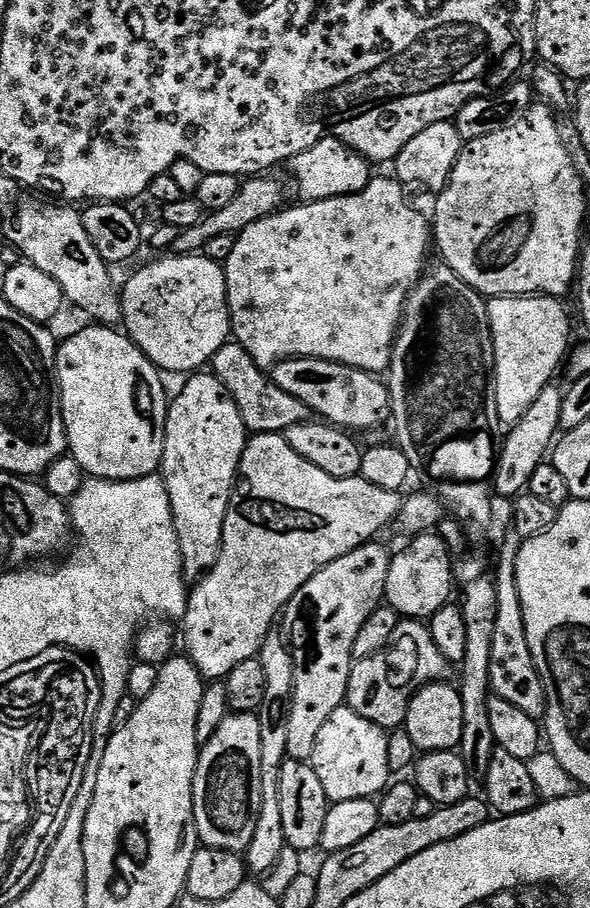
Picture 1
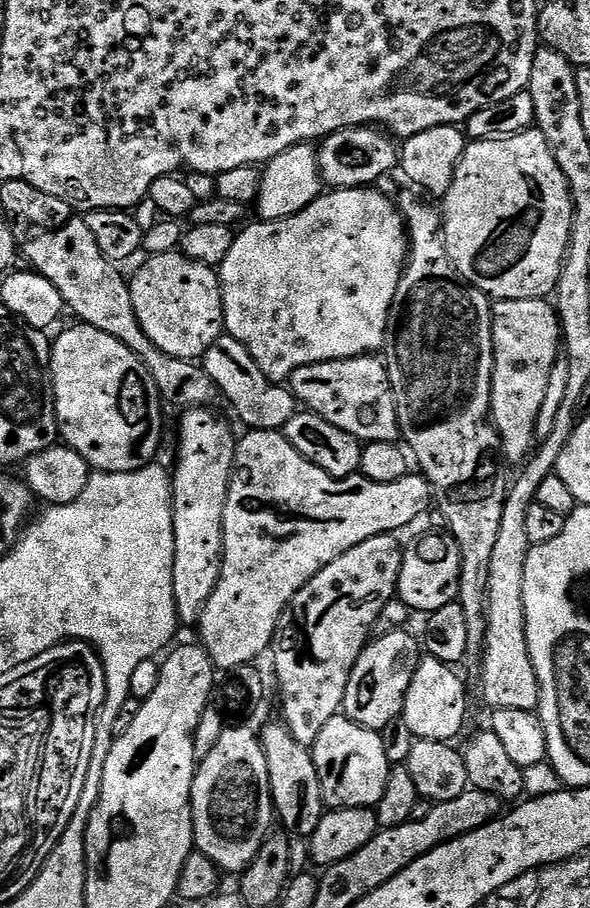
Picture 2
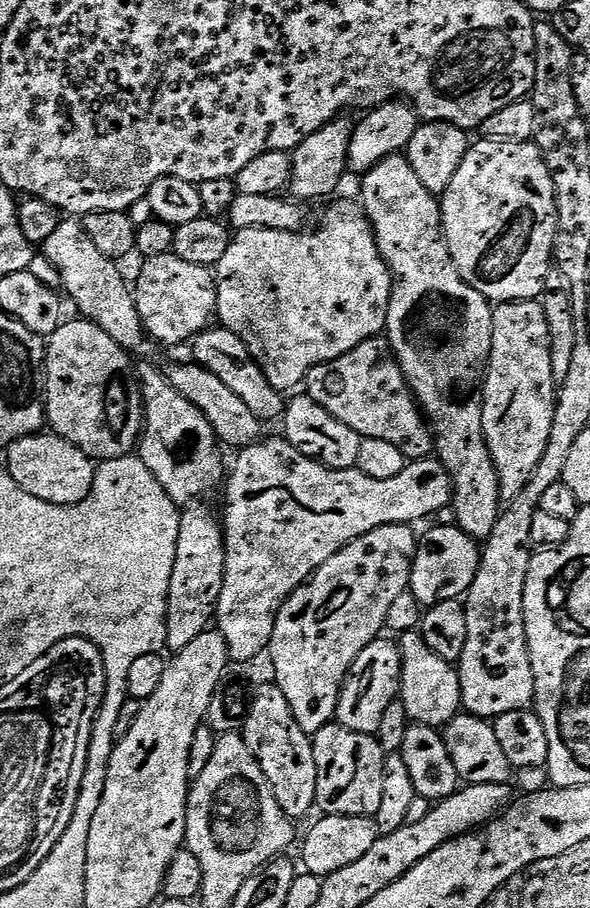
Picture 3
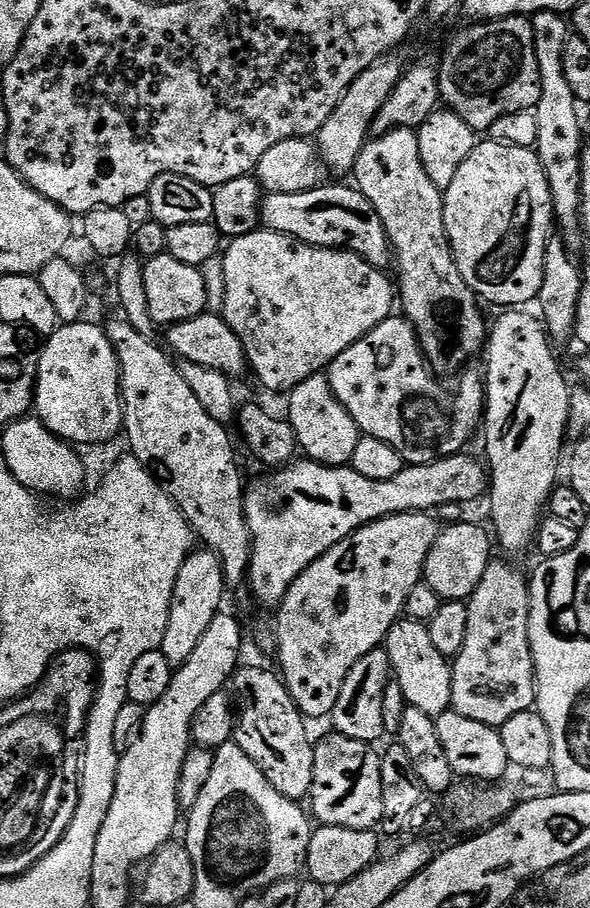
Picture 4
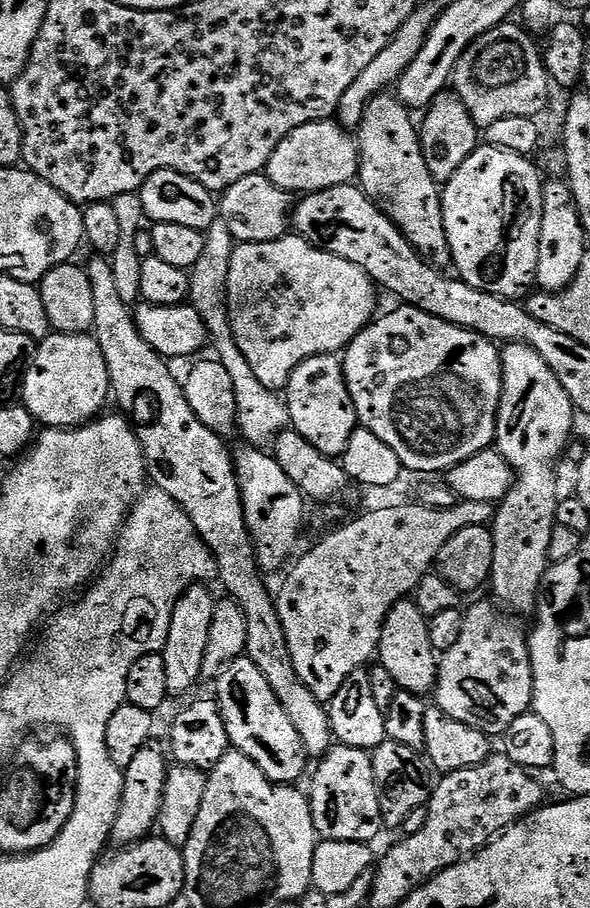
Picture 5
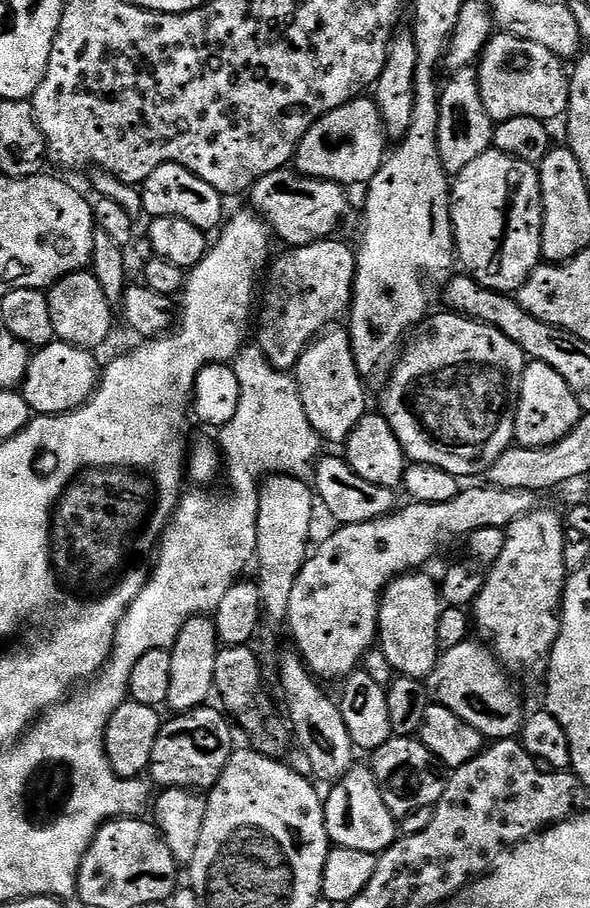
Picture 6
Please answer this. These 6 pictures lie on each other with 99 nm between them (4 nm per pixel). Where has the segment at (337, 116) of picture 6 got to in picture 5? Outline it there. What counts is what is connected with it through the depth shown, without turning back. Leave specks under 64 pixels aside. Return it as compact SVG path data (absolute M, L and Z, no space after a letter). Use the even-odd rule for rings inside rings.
M331 119L310 122L286 134L286 138L278 142L278 150L270 154L266 175L283 192L307 194L353 183L359 171L360 145L357 137L335 119Z

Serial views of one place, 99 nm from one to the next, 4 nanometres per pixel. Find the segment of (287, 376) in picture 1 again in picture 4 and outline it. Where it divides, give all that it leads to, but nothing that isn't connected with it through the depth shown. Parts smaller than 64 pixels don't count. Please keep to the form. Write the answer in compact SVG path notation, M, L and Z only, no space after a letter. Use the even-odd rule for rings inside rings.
M393 314L379 324L374 330L370 330L370 334L366 334L358 342L354 342L354 346L350 346L346 350L342 350L342 354L338 354L338 358L334 358L334 362L329 364L326 369L326 375L330 382L330 390L334 390L334 398L338 398L338 402L342 402L342 406L346 406L346 410L350 414L350 418L354 418L354 422L360 427L361 433L365 436L373 436L382 442L386 442L390 446L394 446L398 450L400 457L404 459L405 465L413 464L433 464L435 460L441 460L447 456L458 456L465 451L464 448L472 440L472 435L477 435L478 429L481 427L484 418L484 405L486 403L486 384L476 372L465 371L459 377L460 393L457 396L451 396L450 393L444 392L444 388L439 379L434 375L431 368L428 367L428 361L424 358L424 352L420 349L420 340L416 337L415 330L412 329L412 323L405 320L403 315Z

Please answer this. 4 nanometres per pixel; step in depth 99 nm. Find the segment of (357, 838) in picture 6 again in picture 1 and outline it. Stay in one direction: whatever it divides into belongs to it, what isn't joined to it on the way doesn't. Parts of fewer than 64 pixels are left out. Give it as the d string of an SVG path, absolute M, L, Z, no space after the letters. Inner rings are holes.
M347 706L334 710L326 718L326 726L318 733L318 743L314 746L311 766L326 790L326 798L332 804L347 800L367 800L376 798L387 789L390 773L386 762L386 746L389 733L374 722L362 718Z

